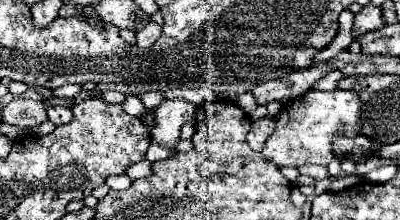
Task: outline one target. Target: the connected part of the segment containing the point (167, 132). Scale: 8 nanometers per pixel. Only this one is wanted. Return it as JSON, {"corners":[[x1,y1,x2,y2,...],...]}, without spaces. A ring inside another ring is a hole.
{"corners":[[184,99,166,101,154,109,154,127,150,129,152,143,166,149,176,149,180,141,180,127,184,123,194,123,196,107]]}

